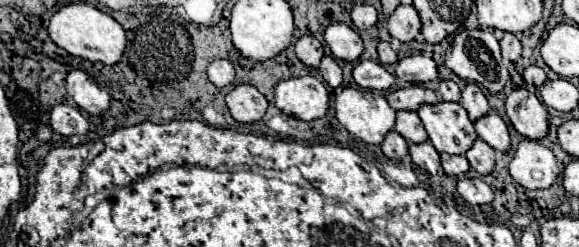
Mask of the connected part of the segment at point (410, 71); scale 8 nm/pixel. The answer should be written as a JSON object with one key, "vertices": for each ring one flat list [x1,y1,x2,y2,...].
{"vertices":[[408,55,396,63,396,77,408,83,426,83,438,77,436,63,428,55]]}

